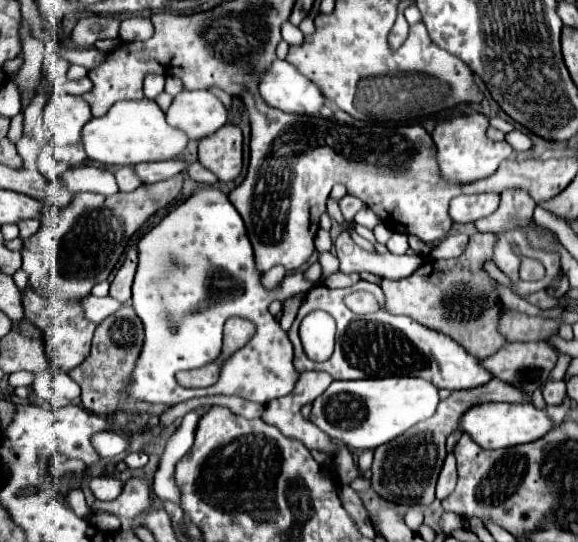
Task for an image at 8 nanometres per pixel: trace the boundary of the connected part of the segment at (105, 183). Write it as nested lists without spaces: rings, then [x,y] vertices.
[[[74,167],[68,169],[60,175],[58,179],[60,185],[66,189],[78,191],[92,191],[100,195],[112,195],[119,191],[115,176],[113,173],[100,167]]]

